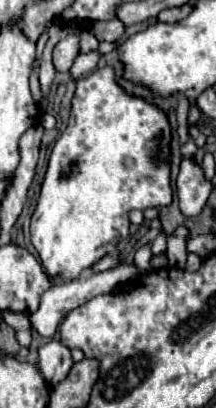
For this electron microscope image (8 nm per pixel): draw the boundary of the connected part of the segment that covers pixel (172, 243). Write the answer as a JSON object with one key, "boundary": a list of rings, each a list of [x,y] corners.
{"boundary":[[[179,228],[175,234],[167,236],[167,260],[169,266],[183,270],[187,264],[187,248],[185,248],[185,236],[187,230]]]}

